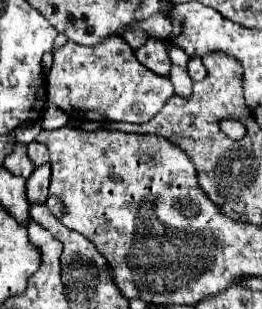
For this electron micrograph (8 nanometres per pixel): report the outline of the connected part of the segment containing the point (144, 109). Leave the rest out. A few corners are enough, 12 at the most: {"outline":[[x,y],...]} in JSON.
{"outline":[[120,35],[54,51],[48,103],[146,123],[174,95]]}

